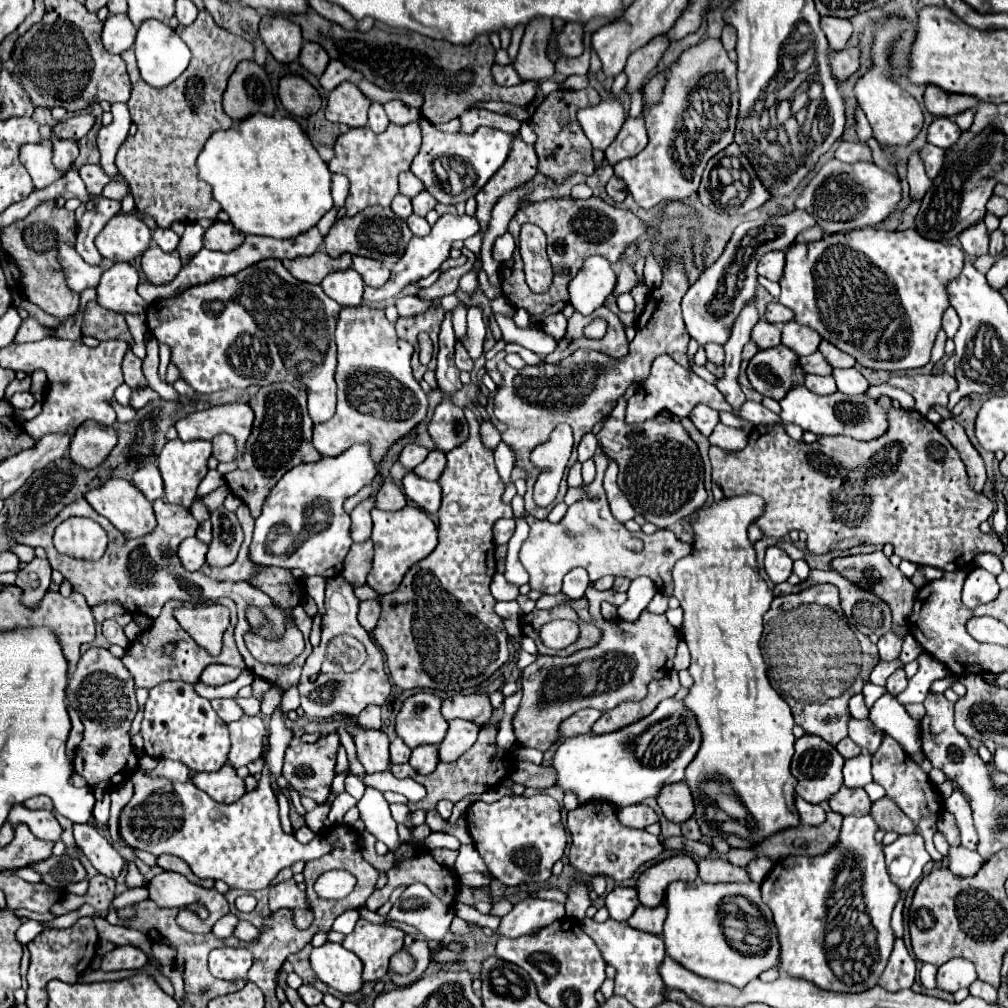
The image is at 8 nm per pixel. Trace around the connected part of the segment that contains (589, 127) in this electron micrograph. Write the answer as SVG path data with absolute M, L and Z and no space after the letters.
M617 98L609 102L599 102L597 106L583 108L579 112L579 124L583 126L585 136L593 144L593 150L601 152L605 152L605 148L615 140L623 120L623 106Z

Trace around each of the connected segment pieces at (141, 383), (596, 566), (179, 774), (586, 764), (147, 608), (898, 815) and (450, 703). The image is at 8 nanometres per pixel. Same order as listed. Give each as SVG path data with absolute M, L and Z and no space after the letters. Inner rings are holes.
M128 348L127 354L123 358L123 376L125 376L127 386L131 386L131 388L145 388L147 386L147 380L143 376L142 362Z
M599 452L593 456L597 474L591 484L583 484L583 490L587 498L575 502L569 506L567 514L561 522L551 524L549 520L535 520L535 516L527 516L527 524L531 526L529 538L523 542L519 560L523 568L529 572L529 586L531 590L539 590L543 594L559 594L563 576L571 568L585 568L591 574L591 582L613 574L613 576L625 576L633 580L635 576L649 576L659 592L673 596L673 580L671 580L671 568L673 564L687 556L691 552L689 542L681 542L671 530L657 530L653 534L645 532L629 532L621 522L617 522L609 510L605 490L601 486L603 472L609 464L609 458ZM627 538L639 538L643 540L643 550L633 552L627 548Z
M159 760L157 768L149 772L151 778L165 778L165 780L177 780L177 782L187 782L189 780L189 768L181 762L175 760Z
M667 698L649 716L637 720L635 724L629 724L627 728L607 734L579 734L573 738L565 738L551 760L551 768L557 772L555 786L561 788L563 792L573 792L579 804L587 804L595 800L607 800L617 808L639 804L645 798L657 796L663 786L683 780L683 770L695 758L699 750L699 742L701 742L701 734L695 716L681 704L681 700Z
M79 498L75 502L71 502L55 520L51 520L49 524L45 524L43 528L37 528L37 530L31 530L31 532L19 532L19 536L15 536L21 544L27 544L27 546L41 546L45 548L47 552L47 558L51 562L51 566L55 570L59 570L65 580L71 580L71 586L73 586L73 592L79 592L85 596L87 604L93 608L95 604L101 604L101 602L119 602L127 612L131 614L147 614L149 618L157 618L159 612L161 612L161 606L169 600L181 600L181 602L191 602L193 606L199 606L199 604L205 604L205 602L213 602L221 596L227 596L231 598L235 604L237 604L237 614L239 614L239 622L237 622L237 628L235 628L235 640L237 640L237 648L247 664L247 668L259 676L259 678L265 678L267 682L271 682L281 694L285 694L289 688L297 686L299 684L299 676L301 676L301 664L305 662L305 658L311 654L311 650L305 650L297 660L295 664L289 664L289 666L269 666L269 664L261 664L257 662L245 642L243 642L243 636L249 632L249 626L247 626L247 620L245 620L245 608L247 606L259 606L265 610L267 618L269 620L281 620L285 622L289 616L295 620L297 628L303 632L305 638L309 638L311 634L311 626L313 626L313 620L311 616L303 610L303 606L295 606L289 614L285 610L279 608L279 604L275 604L265 592L261 592L257 586L249 584L249 582L215 582L213 578L205 576L203 572L189 572L181 566L179 558L177 558L177 544L189 536L195 534L197 530L197 522L193 520L191 512L187 508L181 508L181 506L175 506L175 504L167 504L167 500L159 498L153 502L153 510L155 510L155 516L157 516L157 528L155 532L143 536L143 538L135 538L135 540L125 540L121 532L115 530L115 526L111 526L101 514L97 514L89 502L85 498ZM69 516L87 516L91 520L97 520L107 536L109 536L109 546L107 546L107 552L101 560L97 562L85 562L85 560L73 560L69 556L63 556L59 554L55 548L53 548L53 542L51 542L51 536L53 536L53 530L59 522L67 520Z
M881 798L881 800L873 802L869 814L871 814L871 818L877 822L877 826L883 832L889 832L889 830L895 830L897 834L911 834L911 832L915 832L913 822L907 816L903 816L901 808L895 806L893 800Z
M459 694L443 700L443 706L441 706L441 714L447 722L455 718L463 718L463 720L473 720L473 724L477 726L489 724L491 712L493 708L489 704L489 698L481 694L469 694L469 696Z

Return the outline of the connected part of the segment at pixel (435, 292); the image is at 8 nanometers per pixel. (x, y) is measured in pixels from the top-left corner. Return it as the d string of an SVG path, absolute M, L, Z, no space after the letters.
M463 248L461 252L467 256L467 264L463 264L463 266L459 266L459 268L449 268L449 270L445 270L433 286L423 288L423 290L419 292L421 298L433 300L433 298L439 298L439 296L445 296L445 294L453 294L453 292L457 290L459 278L461 278L465 272L469 272L469 270L473 268L473 262L475 262L475 254L473 254L471 250Z

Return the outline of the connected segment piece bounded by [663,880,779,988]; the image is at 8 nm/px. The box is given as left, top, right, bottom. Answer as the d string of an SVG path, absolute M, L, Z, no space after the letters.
M701 880L693 882L671 882L665 894L667 918L663 928L663 940L667 954L679 962L683 968L695 972L697 976L711 978L715 982L729 982L737 988L743 988L747 982L755 980L763 970L775 968L779 960L779 940L769 942L767 950L759 954L741 954L731 948L723 936L719 922L719 902L725 896L745 896L749 902L757 905L767 924L773 923L772 912L759 896L759 884L705 884Z

